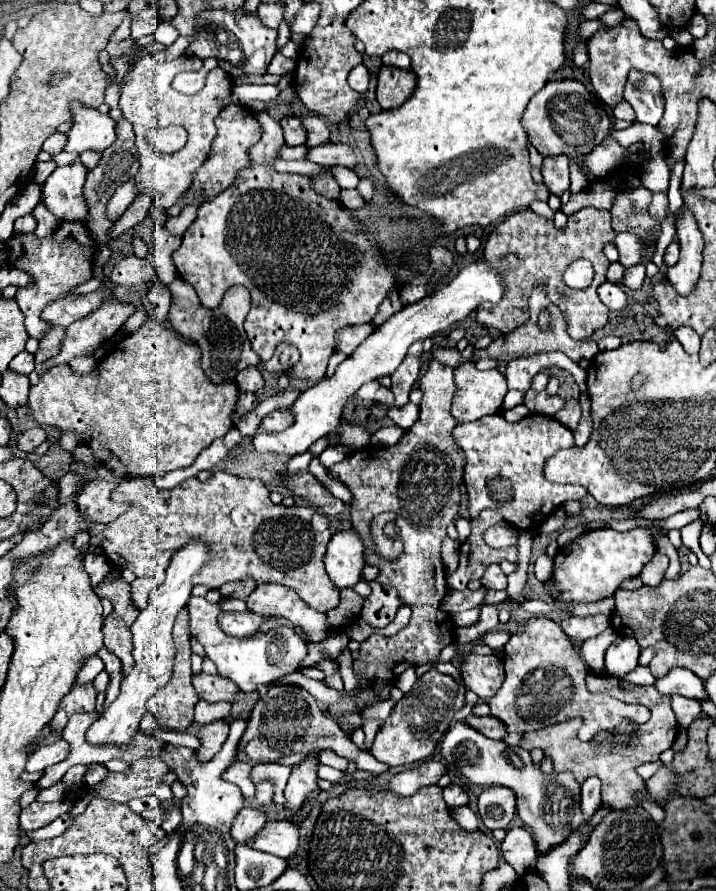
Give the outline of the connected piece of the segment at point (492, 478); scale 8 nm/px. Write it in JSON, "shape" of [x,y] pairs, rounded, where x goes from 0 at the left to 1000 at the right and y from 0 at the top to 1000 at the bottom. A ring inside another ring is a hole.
{"shape":[[[701,462],[673,467],[656,476],[634,480],[631,492],[648,507],[648,543],[654,550],[654,577],[665,581],[670,572],[696,572],[721,595],[751,595],[757,586],[793,561],[813,561],[818,548],[782,545],[760,536],[763,514],[785,503],[802,501],[799,485],[771,467],[737,465],[726,474],[707,474]]]}

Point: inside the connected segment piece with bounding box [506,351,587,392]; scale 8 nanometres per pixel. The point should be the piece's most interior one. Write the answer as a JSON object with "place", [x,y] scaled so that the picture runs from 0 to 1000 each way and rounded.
{"place":[725,416]}

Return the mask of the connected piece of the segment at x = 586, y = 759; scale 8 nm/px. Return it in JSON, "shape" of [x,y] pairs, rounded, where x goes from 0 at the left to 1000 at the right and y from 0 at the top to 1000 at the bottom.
{"shape":[[[821,756],[818,772],[827,779],[852,779],[874,790],[897,790],[911,799],[911,806],[905,808],[902,815],[894,815],[894,819],[885,822],[885,828],[880,828],[880,824],[838,824],[835,828],[830,828],[830,833],[807,831],[807,819],[810,819],[813,808],[802,806],[802,808],[785,810],[779,815],[765,815],[763,819],[732,824],[729,833],[723,837],[735,840],[735,842],[757,840],[757,844],[774,853],[774,864],[802,866],[802,871],[807,873],[810,880],[821,871],[835,871],[841,878],[841,898],[846,902],[852,902],[858,909],[869,909],[874,905],[888,905],[883,891],[888,887],[897,887],[902,891],[902,884],[899,884],[899,875],[888,869],[885,862],[899,855],[916,855],[922,844],[941,835],[944,822],[947,822],[947,810],[936,795],[936,783],[922,779],[913,770],[888,770],[888,768],[880,768],[880,765],[858,761],[858,759]]]}

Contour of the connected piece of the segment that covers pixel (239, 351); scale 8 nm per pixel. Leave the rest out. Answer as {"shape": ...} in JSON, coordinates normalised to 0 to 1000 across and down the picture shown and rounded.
{"shape":[[[246,312],[235,323],[240,328],[240,343],[235,350],[235,359],[249,375],[254,375],[257,379],[263,379],[279,388],[282,413],[299,431],[330,429],[330,420],[335,415],[341,415],[346,409],[363,406],[363,402],[355,397],[355,393],[346,384],[341,366],[338,366],[344,352],[349,350],[349,328],[341,321],[321,321],[318,328],[313,330],[310,341],[299,348],[285,346],[279,341],[271,323],[263,316],[257,316],[254,312]]]}

